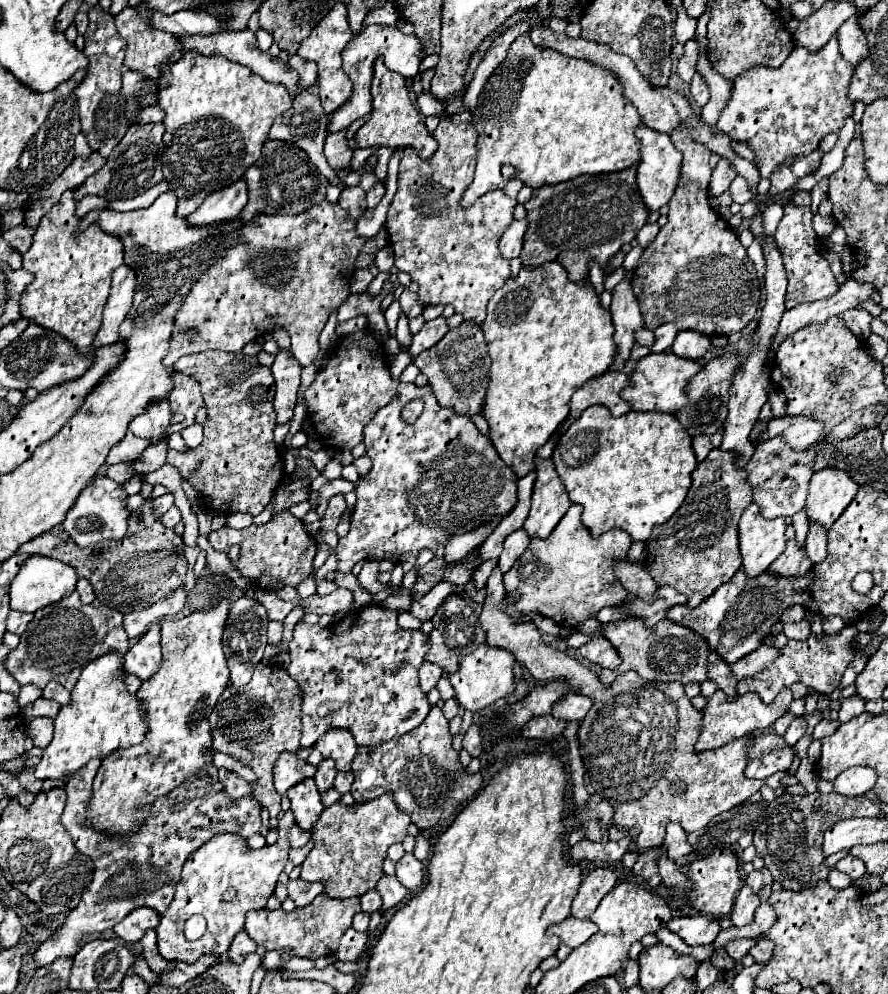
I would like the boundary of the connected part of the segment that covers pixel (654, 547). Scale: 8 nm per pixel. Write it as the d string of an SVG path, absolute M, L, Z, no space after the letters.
M713 449L707 455L707 459L703 459L693 469L691 479L693 479L691 489L683 505L677 509L677 513L667 523L653 527L651 539L647 541L647 569L651 571L651 577L657 581L657 585L675 587L679 593L687 595L689 607L697 607L703 599L707 599L715 591L715 587L727 583L735 575L735 571L741 569L737 523L741 513L753 501L753 497L751 497L751 485L747 481L747 471L737 465L737 457L731 455L731 451Z

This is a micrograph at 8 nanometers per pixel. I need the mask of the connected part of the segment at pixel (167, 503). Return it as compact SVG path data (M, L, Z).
M165 493L165 495L157 497L157 499L153 499L153 509L155 509L157 517L161 517L171 505L173 505L173 493Z

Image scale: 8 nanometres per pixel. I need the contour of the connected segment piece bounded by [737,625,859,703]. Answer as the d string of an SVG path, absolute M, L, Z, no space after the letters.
M845 625L845 629L839 635L827 635L823 643L819 643L815 639L815 635L811 635L807 641L789 641L781 649L779 659L775 659L775 663L771 667L759 671L759 675L751 675L747 679L741 679L737 683L737 693L743 695L747 691L753 691L765 703L771 703L783 687L791 687L793 683L803 683L809 689L815 689L819 695L831 695L833 689L839 685L841 675L845 673L845 669L853 661L853 649L849 647L849 643L857 633L859 631L855 625Z

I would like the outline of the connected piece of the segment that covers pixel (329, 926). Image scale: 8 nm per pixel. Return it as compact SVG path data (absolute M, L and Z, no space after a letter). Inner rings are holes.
M317 895L307 907L297 907L289 913L283 909L249 911L245 921L245 931L257 945L263 945L265 949L281 951L285 947L291 947L297 957L309 957L315 961L323 955L335 953L335 949L339 947L341 935L351 927L353 915L359 911L361 911L359 897L331 899L325 895Z

